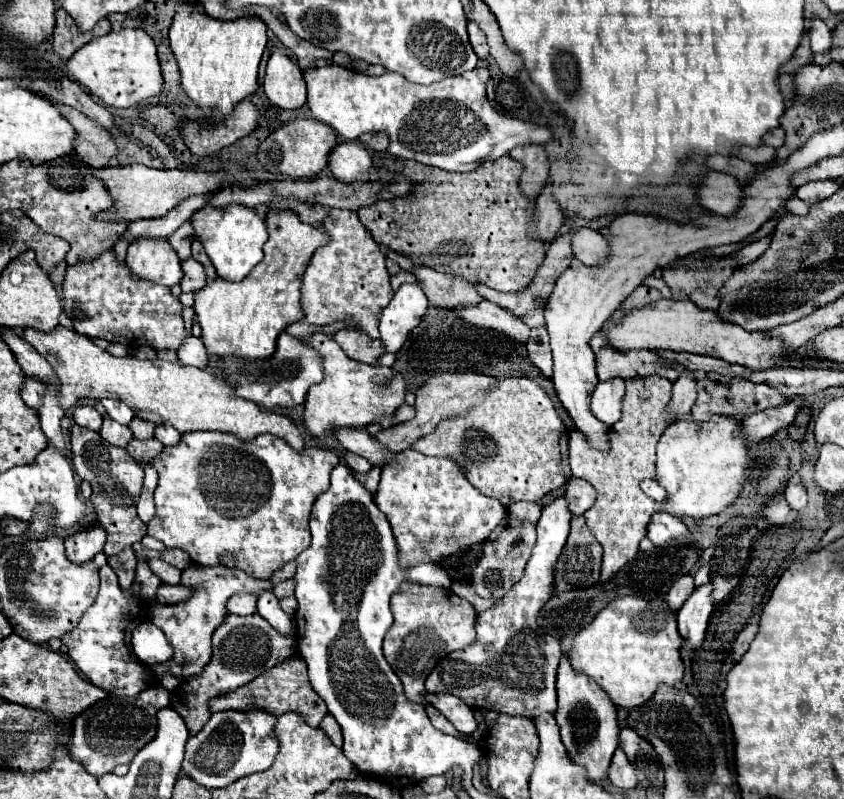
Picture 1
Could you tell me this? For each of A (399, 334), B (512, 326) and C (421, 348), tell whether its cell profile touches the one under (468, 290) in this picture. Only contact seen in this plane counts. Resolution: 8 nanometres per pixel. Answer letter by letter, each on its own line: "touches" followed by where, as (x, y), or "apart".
A: touches (424, 293)
B: touches (468, 305)
C: touches (444, 307)

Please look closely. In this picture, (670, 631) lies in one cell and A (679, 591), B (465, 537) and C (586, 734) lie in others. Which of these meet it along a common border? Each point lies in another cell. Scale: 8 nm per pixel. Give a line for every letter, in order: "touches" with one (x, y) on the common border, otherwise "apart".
A: touches (669, 605)
B: apart
C: touches (591, 678)

